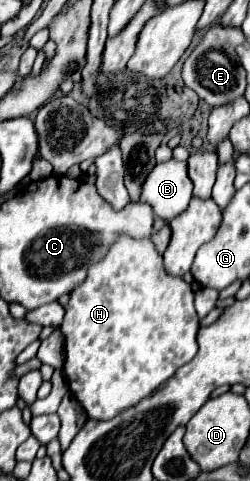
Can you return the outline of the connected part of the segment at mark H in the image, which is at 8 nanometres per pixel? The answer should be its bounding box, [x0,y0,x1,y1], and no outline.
[61,235,199,421]

